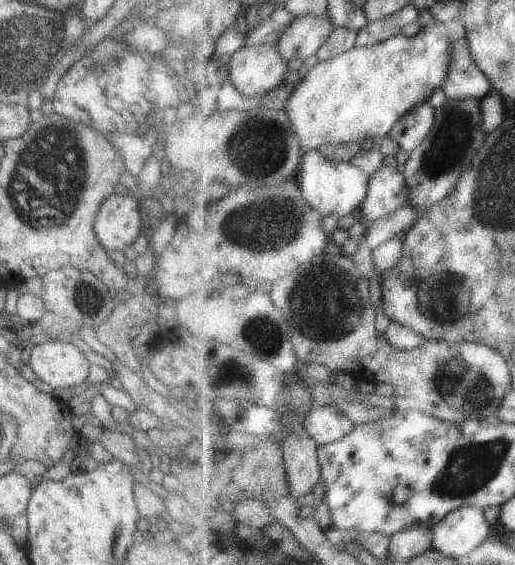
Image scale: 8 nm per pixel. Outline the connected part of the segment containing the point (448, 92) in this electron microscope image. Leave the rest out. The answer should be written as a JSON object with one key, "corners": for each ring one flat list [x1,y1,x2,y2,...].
{"corners":[[465,38,452,45,451,65,442,89,447,98,477,98,480,101,495,90,492,81,476,64]]}

